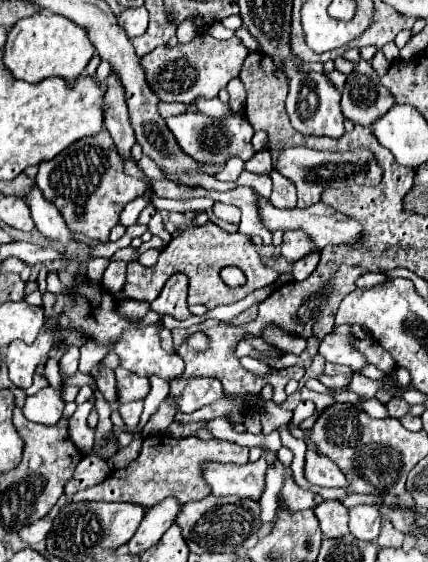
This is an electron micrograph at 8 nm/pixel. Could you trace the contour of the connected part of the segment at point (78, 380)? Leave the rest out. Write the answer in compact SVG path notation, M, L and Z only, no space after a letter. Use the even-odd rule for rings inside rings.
M77 371L73 376L71 377L64 377L62 376L62 381L64 386L78 386L81 387L83 385L94 385L94 379L92 379L91 374L84 374L80 371Z

